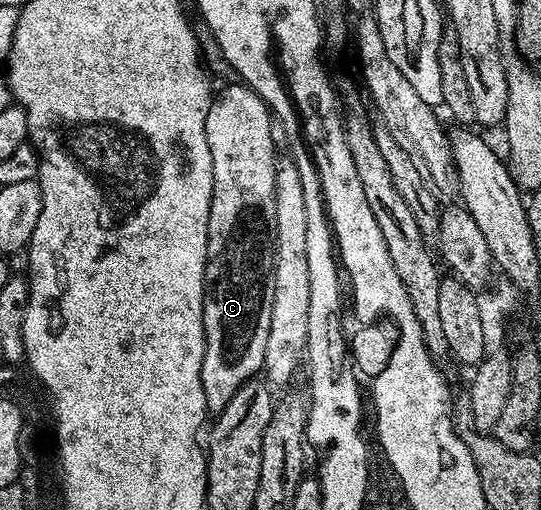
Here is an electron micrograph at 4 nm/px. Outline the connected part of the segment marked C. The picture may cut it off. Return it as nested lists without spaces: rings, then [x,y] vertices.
[[[246,85],[238,86],[227,87],[212,98],[209,117],[205,121],[213,161],[213,193],[207,230],[207,274],[203,285],[203,328],[207,348],[201,365],[201,385],[205,389],[205,405],[211,413],[223,411],[233,393],[262,372],[265,341],[269,341],[269,317],[273,313],[273,115],[257,92]]]

